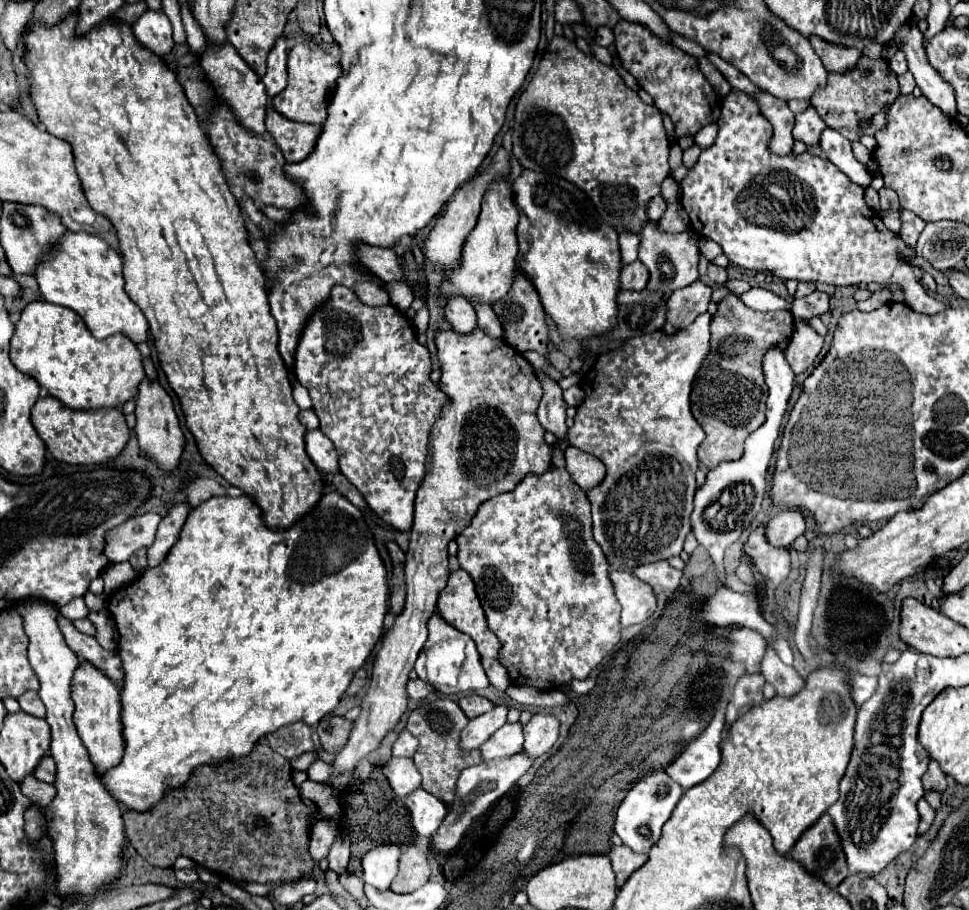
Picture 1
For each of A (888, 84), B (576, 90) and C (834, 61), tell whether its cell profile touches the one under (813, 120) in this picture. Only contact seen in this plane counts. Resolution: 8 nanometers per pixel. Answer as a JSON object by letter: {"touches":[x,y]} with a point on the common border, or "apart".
{"A":{"touches":[819,114]},"B":"apart","C":"apart"}

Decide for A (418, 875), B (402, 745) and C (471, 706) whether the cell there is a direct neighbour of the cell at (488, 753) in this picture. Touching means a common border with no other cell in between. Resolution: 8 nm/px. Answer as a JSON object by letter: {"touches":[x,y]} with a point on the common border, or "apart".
{"A":"apart","B":"apart","C":"apart"}

